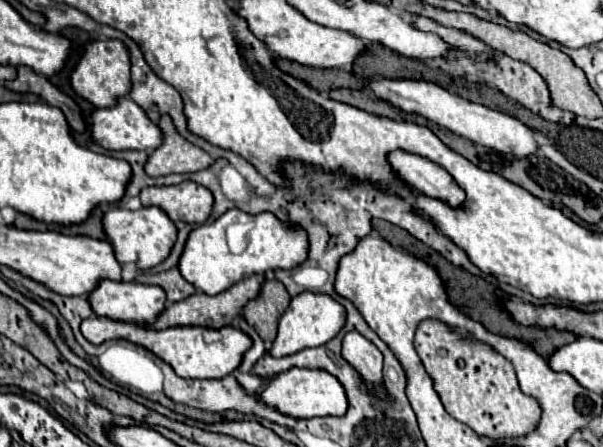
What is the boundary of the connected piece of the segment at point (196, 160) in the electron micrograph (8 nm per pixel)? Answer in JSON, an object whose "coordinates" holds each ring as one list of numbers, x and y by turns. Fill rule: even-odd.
{"coordinates":[[162,115,160,129,164,133,164,143,150,153,146,171,152,177,162,177,170,173,192,173,214,165,214,159,200,147,186,141,174,127,170,115]]}

